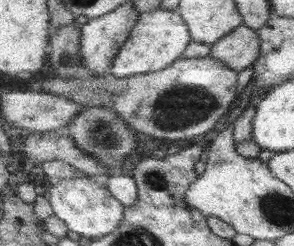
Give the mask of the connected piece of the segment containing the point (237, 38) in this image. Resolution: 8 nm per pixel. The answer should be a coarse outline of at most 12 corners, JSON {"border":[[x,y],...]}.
{"border":[[238,26],[211,56],[241,72],[261,56],[256,29]]}

